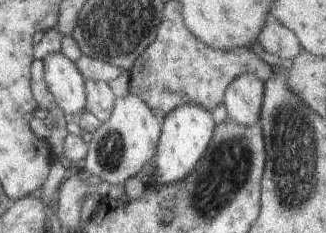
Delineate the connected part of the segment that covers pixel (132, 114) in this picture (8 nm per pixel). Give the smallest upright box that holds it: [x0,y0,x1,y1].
[79,93,161,185]

